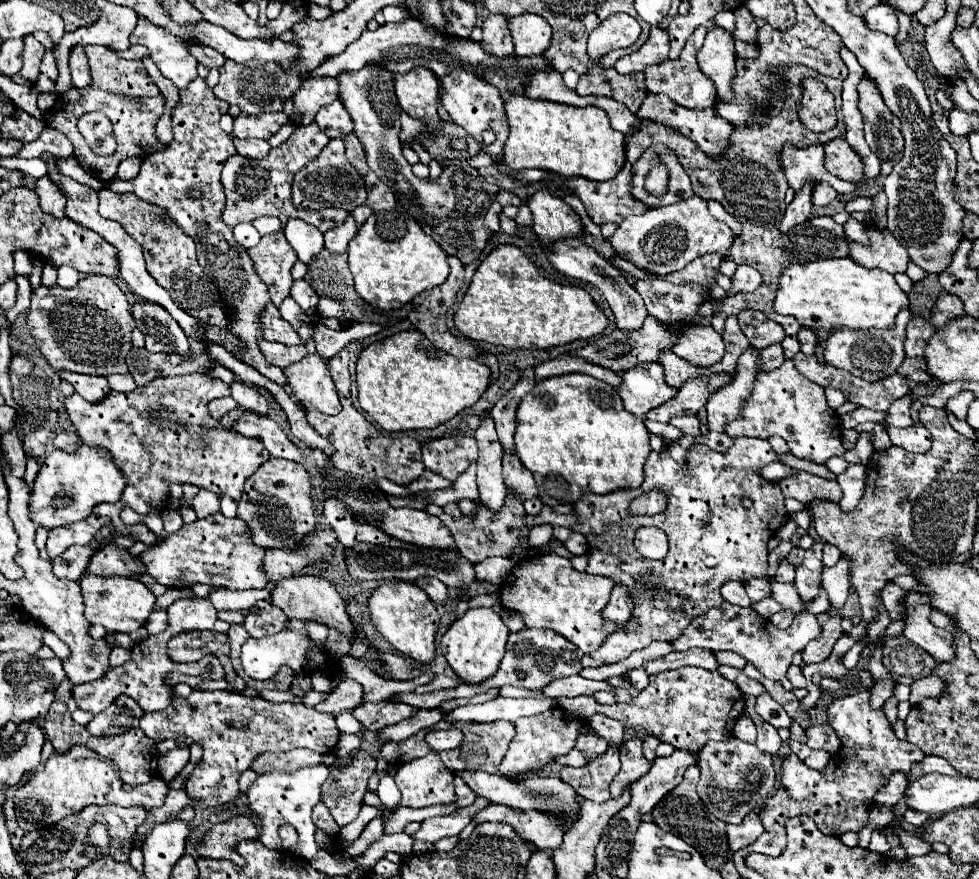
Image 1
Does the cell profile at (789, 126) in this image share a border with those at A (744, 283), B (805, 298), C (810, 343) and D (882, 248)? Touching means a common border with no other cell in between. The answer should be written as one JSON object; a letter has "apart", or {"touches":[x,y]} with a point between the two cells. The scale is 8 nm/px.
{"A":{"touches":[754,289]},"B":{"touches":[779,284]},"C":{"touches":[798,339]},"D":{"touches":[850,248]}}

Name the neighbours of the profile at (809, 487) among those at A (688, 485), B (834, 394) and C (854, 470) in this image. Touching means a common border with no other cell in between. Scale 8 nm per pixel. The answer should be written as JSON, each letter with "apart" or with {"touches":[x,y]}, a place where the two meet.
{"A":{"touches":[780,490]},"B":"apart","C":{"touches":[840,488]}}

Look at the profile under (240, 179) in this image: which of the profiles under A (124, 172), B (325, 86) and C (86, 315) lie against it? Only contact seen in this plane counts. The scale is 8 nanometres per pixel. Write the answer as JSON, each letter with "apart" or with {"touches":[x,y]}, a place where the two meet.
{"A":"apart","B":{"touches":[304,124]},"C":"apart"}

